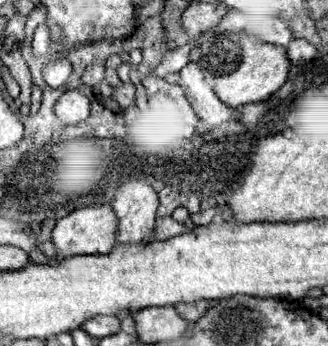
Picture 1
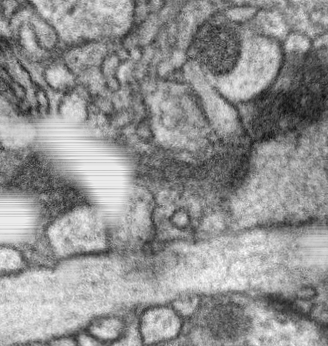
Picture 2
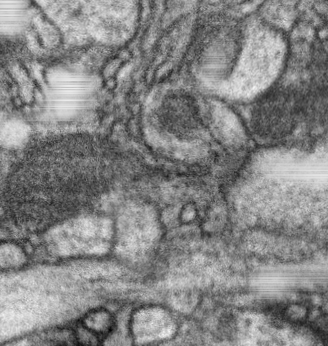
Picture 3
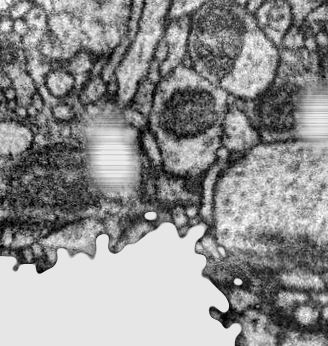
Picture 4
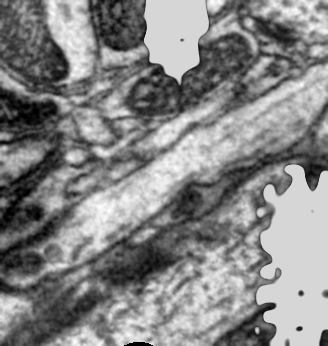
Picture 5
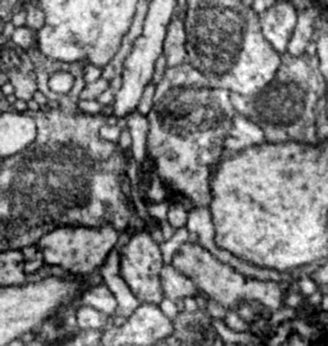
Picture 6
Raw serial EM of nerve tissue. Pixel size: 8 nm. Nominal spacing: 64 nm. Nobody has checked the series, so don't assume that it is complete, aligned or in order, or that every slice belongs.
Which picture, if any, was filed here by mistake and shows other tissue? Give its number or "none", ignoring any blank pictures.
5

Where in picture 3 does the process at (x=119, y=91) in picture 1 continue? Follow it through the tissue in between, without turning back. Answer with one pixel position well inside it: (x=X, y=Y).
(x=119, y=106)

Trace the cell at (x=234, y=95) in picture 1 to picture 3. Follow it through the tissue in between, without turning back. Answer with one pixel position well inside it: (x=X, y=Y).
(x=234, y=56)

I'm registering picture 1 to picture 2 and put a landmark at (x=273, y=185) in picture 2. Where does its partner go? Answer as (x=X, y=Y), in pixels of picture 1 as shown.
(x=273, y=183)

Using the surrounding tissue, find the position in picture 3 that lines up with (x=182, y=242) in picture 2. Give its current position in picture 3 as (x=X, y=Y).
(x=189, y=238)

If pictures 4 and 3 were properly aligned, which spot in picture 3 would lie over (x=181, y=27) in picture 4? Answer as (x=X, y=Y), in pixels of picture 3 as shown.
(x=180, y=30)

